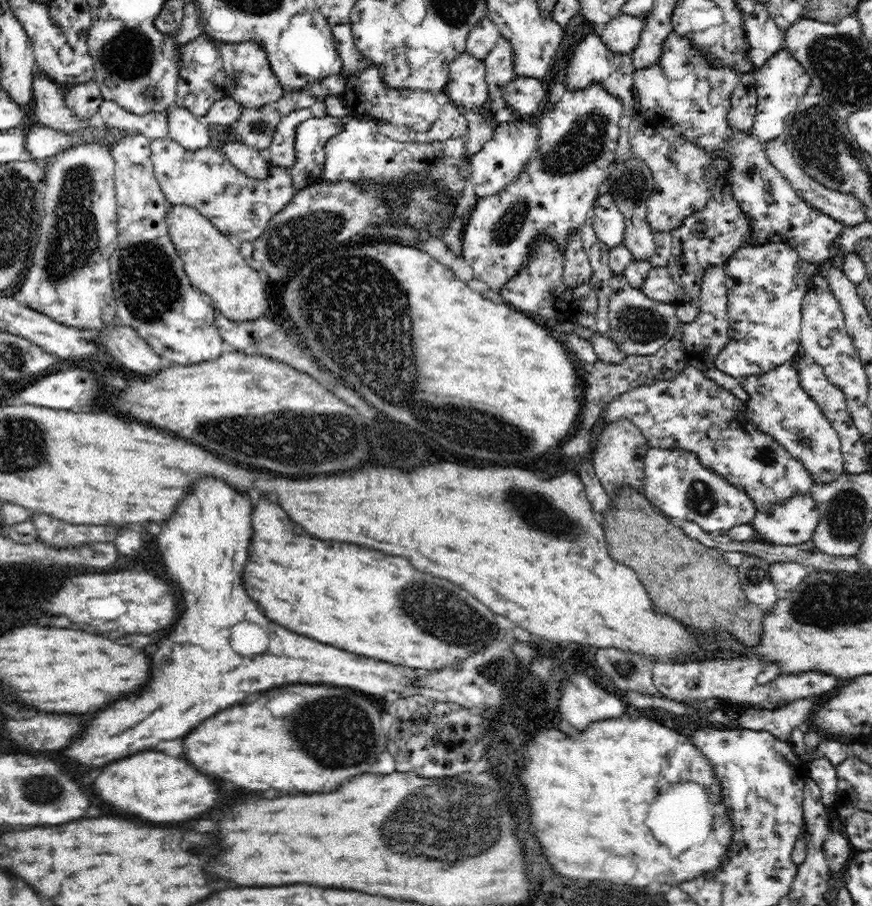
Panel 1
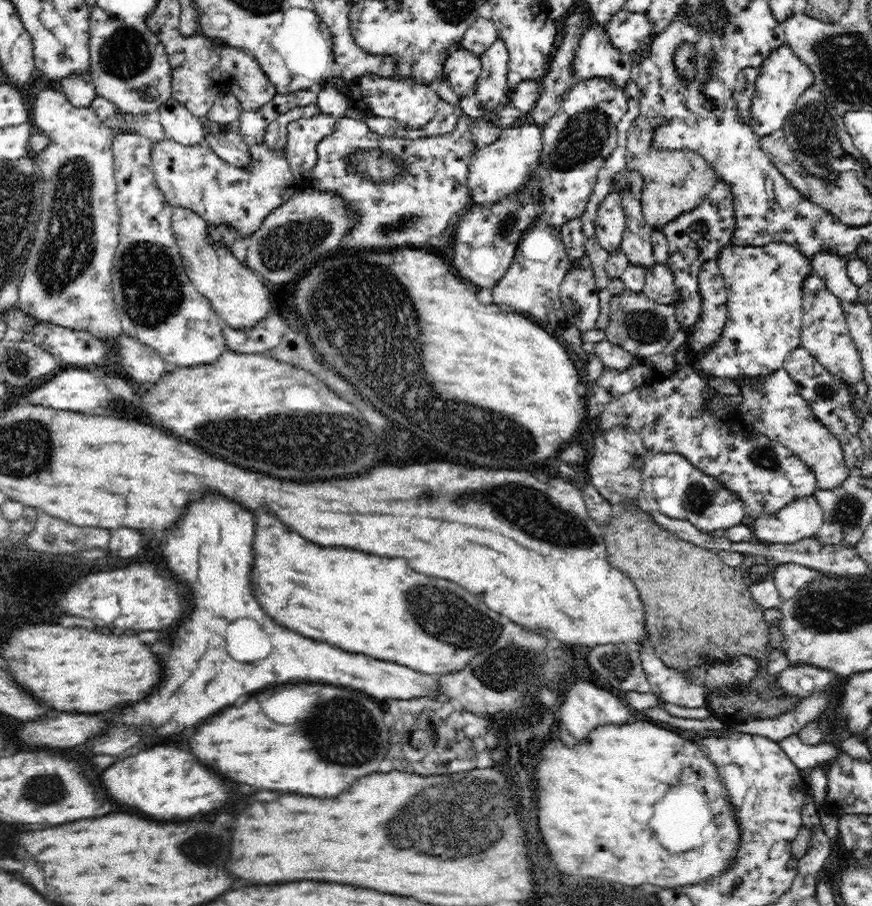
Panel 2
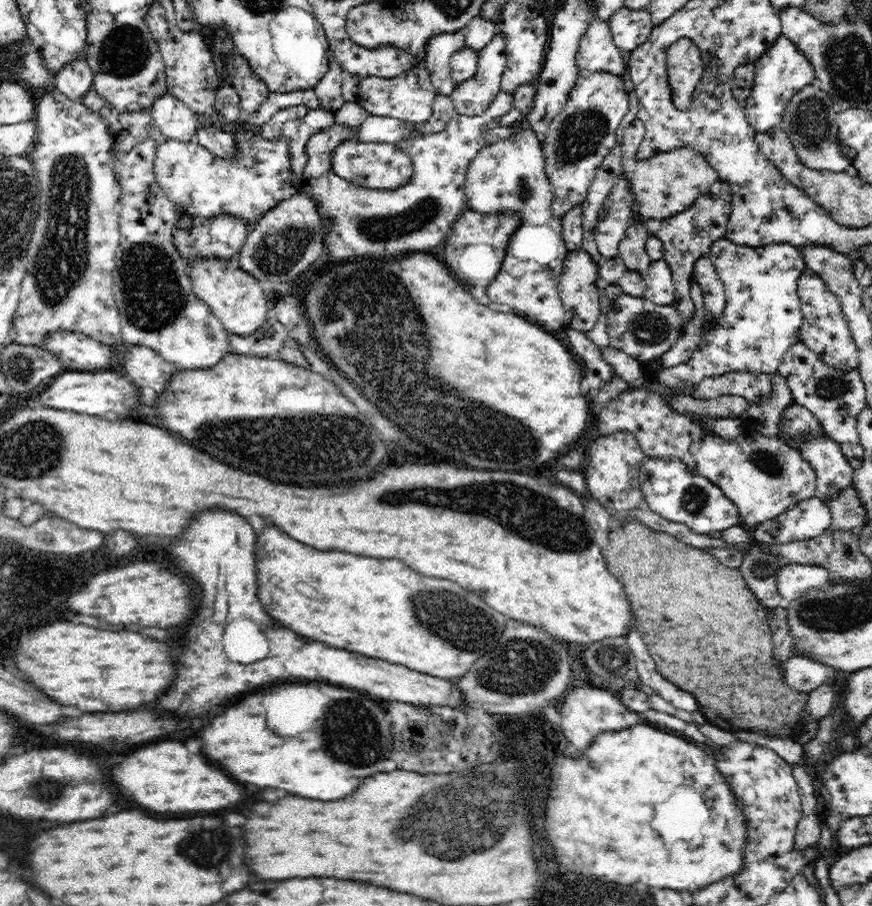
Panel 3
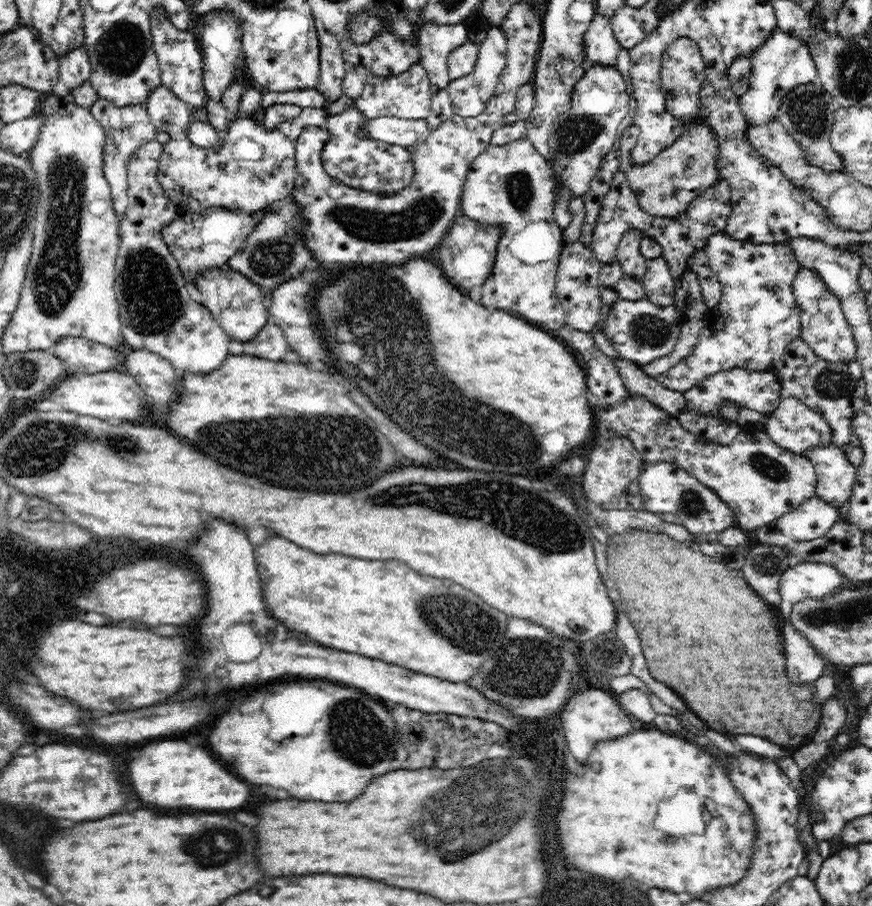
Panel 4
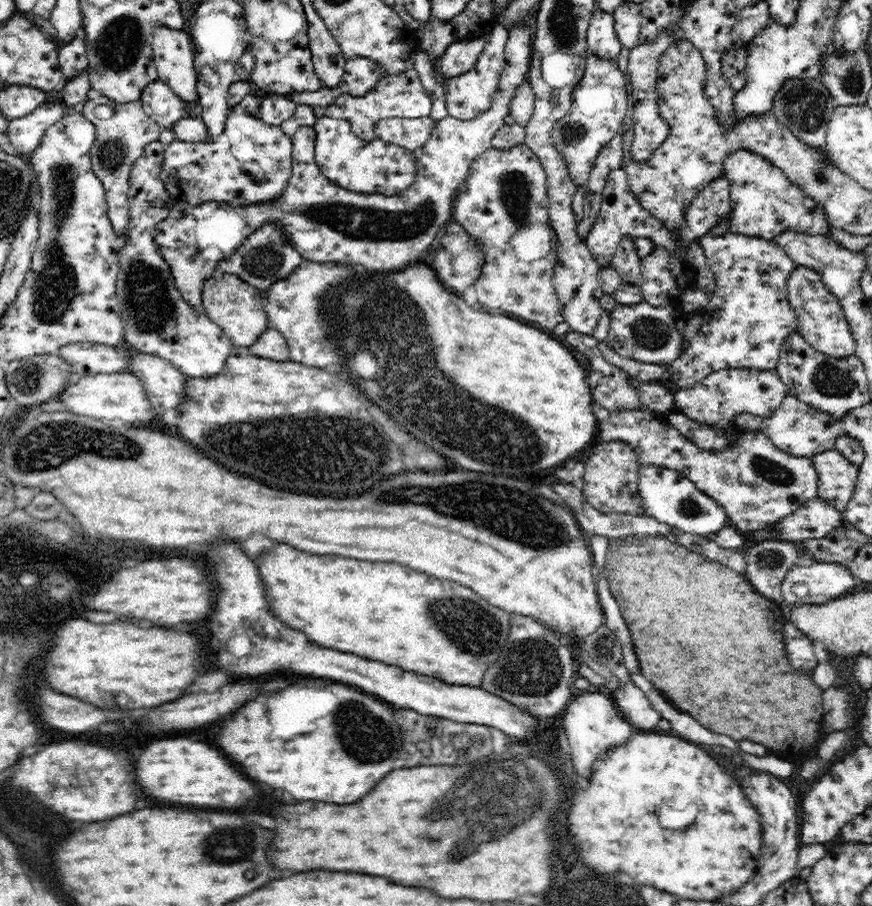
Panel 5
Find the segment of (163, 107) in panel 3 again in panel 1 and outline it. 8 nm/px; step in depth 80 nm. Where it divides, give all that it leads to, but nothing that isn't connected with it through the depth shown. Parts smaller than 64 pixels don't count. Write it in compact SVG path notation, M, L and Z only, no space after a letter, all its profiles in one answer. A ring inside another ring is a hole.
M176 104L166 108L166 113L170 139L189 151L200 150L210 144L209 128L203 119Z

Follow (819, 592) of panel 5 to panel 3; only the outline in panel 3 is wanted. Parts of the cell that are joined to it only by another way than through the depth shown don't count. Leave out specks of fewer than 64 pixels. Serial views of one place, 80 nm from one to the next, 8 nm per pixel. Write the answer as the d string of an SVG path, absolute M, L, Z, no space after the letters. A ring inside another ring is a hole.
M784 562L776 576L777 589L786 607L792 600L804 596L809 589L828 584L828 580L833 578L828 569L820 566Z

